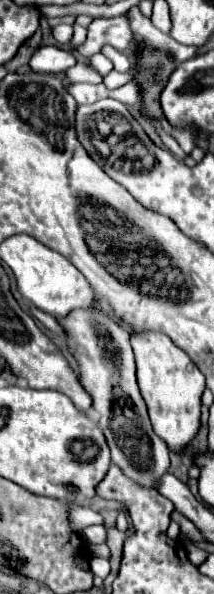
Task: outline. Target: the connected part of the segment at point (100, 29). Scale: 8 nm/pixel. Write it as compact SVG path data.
M95 17L87 29L87 41L81 47L77 47L77 51L83 57L99 53L105 43L113 45L119 51L127 51L131 47L133 35L125 17Z

